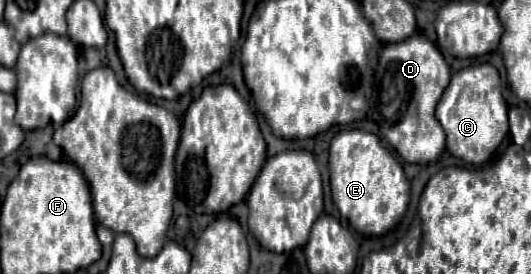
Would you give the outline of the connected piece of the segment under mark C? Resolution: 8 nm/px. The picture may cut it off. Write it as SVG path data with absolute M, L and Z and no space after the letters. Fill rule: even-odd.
M492 64L470 66L456 72L436 108L436 118L446 132L446 148L468 164L484 164L508 134L508 106L500 92L500 76Z

